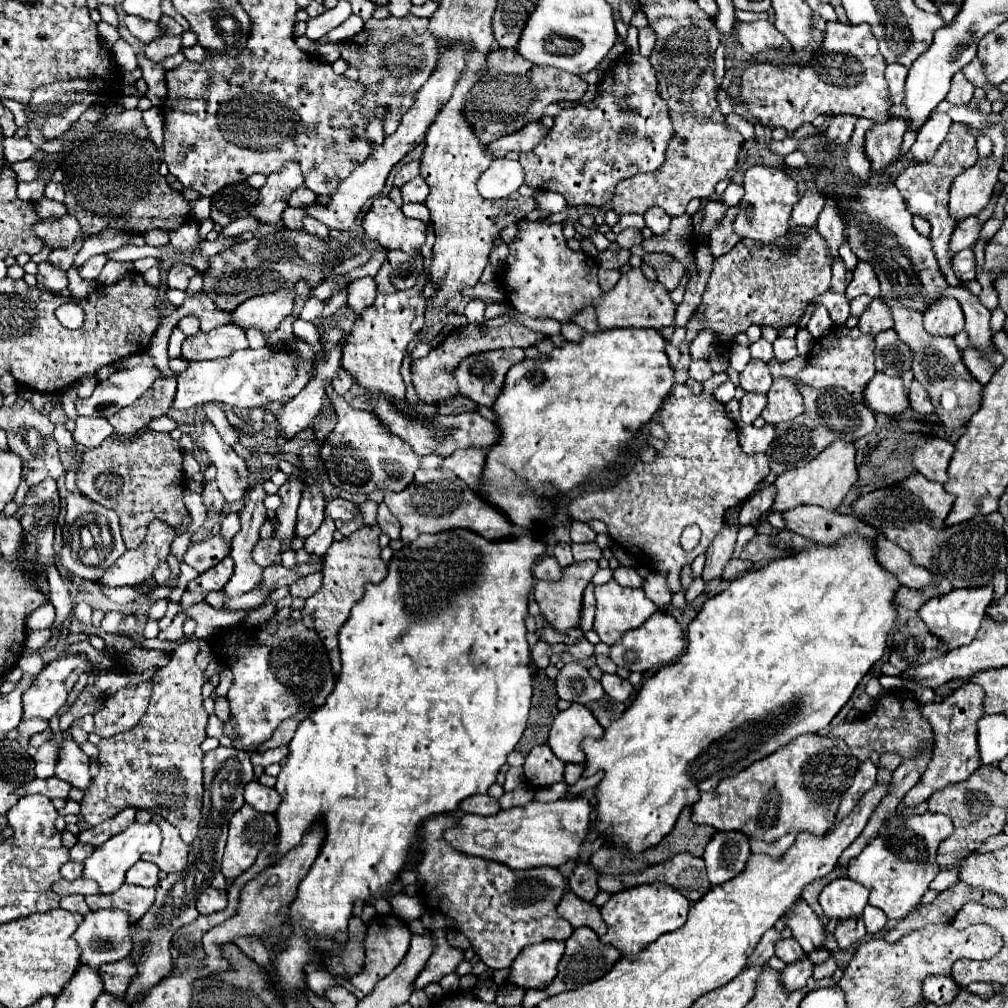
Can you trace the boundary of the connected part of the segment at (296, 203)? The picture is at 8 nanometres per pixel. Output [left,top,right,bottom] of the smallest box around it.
[290,185,318,207]

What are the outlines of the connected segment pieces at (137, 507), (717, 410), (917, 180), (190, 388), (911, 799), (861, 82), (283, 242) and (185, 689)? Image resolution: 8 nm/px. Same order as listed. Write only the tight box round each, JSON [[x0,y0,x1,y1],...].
[[76,429,186,549],[568,385,770,593],[894,123,978,287],[172,349,314,409],[902,683,984,807],[740,23,892,135],[204,229,352,311],[80,639,208,843]]

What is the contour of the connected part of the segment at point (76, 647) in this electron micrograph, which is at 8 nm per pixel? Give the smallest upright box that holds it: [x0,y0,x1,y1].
[59,641,113,669]

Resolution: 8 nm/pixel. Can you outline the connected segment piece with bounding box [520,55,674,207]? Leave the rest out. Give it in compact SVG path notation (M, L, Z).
M626 55L624 61L604 71L600 95L594 101L564 109L554 117L552 131L544 137L544 141L536 149L520 153L520 163L526 173L524 183L532 189L560 193L572 207L602 207L612 201L614 187L622 179L658 169L664 163L664 153L674 135L674 127L668 107L658 95L656 85L656 71L652 69L650 61L640 55Z

